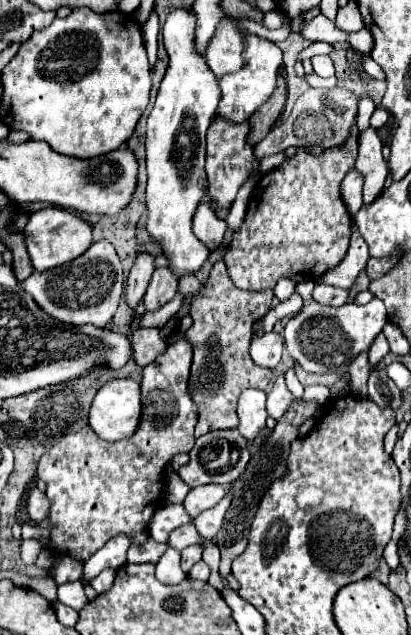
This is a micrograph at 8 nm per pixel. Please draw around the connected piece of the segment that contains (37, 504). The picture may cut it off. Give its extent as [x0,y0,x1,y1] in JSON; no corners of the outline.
[27,487,49,523]

